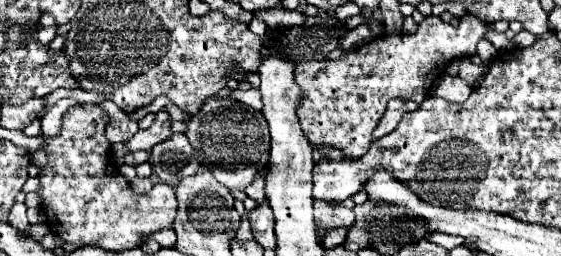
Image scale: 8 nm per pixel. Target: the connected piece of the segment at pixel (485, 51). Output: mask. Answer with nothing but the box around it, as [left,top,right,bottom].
[478,41,499,65]

